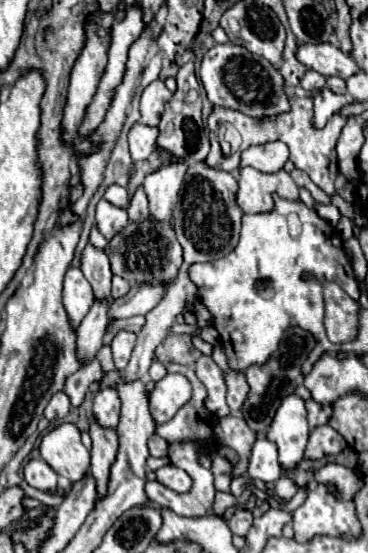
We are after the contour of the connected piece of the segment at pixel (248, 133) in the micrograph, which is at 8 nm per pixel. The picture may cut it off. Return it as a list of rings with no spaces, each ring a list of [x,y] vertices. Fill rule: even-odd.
[[[290,96],[290,104],[292,104],[292,110],[286,112],[286,114],[280,114],[276,118],[266,118],[262,122],[256,122],[252,120],[250,116],[246,114],[240,114],[240,112],[234,112],[234,110],[224,110],[224,108],[214,108],[210,118],[208,118],[208,130],[210,130],[210,154],[206,158],[208,166],[212,168],[218,168],[218,170],[228,170],[228,172],[234,172],[238,170],[238,164],[240,164],[240,152],[246,150],[248,146],[256,146],[256,144],[268,144],[268,142],[284,142],[288,148],[290,148],[290,162],[294,162],[294,166],[302,172],[306,172],[310,176],[310,180],[320,188],[324,190],[328,196],[334,196],[336,194],[336,188],[334,188],[334,178],[336,178],[336,172],[338,172],[338,160],[336,160],[336,140],[340,136],[340,130],[344,128],[346,124],[346,118],[342,118],[340,114],[334,114],[328,124],[322,128],[322,130],[314,130],[312,128],[312,98],[294,98]],[[220,122],[230,122],[234,124],[238,130],[240,130],[240,136],[242,136],[242,148],[224,158],[222,152],[220,152],[220,146],[218,146],[218,140],[214,136],[214,130],[218,128]]]

